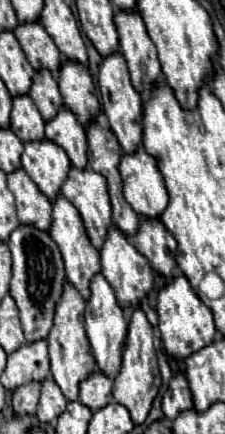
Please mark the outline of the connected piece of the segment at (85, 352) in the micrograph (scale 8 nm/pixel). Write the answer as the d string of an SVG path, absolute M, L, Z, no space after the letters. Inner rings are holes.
M69 282L63 288L63 296L55 304L55 318L53 318L53 328L49 332L49 358L51 358L51 374L55 382L61 386L63 394L67 400L77 400L79 394L79 380L87 378L95 368L95 358L89 348L89 340L85 336L85 324L83 324L83 310L85 310L85 300L83 296L71 286Z

